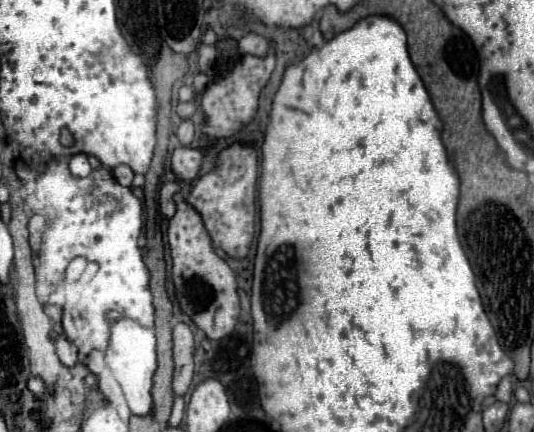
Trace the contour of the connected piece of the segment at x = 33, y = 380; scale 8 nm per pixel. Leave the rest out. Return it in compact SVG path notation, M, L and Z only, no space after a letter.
M29 377L29 391L33 393L35 399L39 401L45 399L45 383L41 381L41 377Z

